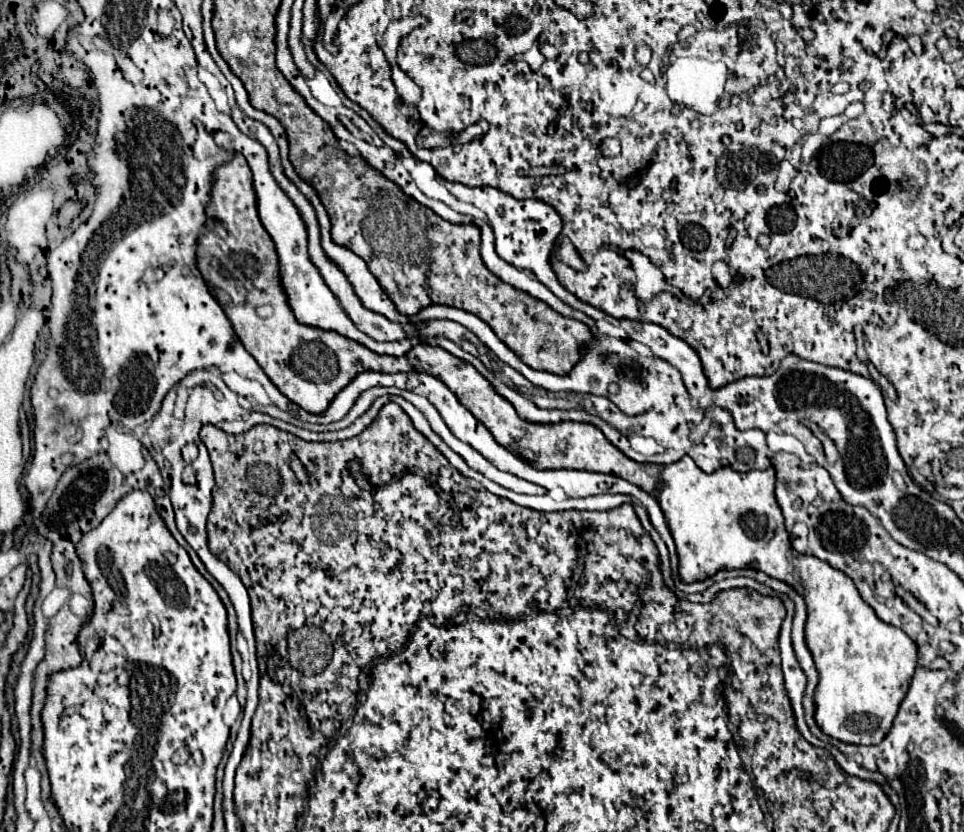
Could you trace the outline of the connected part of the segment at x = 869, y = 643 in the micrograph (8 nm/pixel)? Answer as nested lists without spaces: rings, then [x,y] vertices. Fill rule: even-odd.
[[[435,347],[435,363],[431,363],[431,375],[441,379],[455,395],[457,399],[491,431],[495,441],[503,445],[509,451],[515,451],[521,455],[527,463],[531,463],[537,469],[585,469],[585,471],[597,471],[597,473],[613,473],[649,495],[657,499],[661,505],[661,511],[667,519],[669,531],[675,539],[677,553],[681,559],[679,577],[683,583],[695,583],[705,581],[707,577],[713,577],[721,569],[743,569],[753,567],[769,577],[775,577],[779,581],[785,581],[793,589],[797,589],[805,603],[807,603],[807,625],[805,625],[805,639],[809,645],[809,651],[817,663],[817,669],[821,671],[821,679],[815,691],[815,703],[817,703],[817,723],[829,737],[835,737],[843,743],[853,745],[877,745],[885,739],[885,735],[891,731],[893,721],[897,717],[897,711],[901,707],[901,701],[905,699],[909,691],[909,683],[915,675],[919,651],[917,643],[909,639],[899,627],[887,625],[877,619],[873,609],[861,599],[853,579],[849,579],[845,573],[829,567],[829,563],[797,553],[795,563],[789,563],[785,553],[791,549],[791,541],[787,537],[787,529],[783,523],[783,515],[779,509],[779,503],[775,499],[775,469],[765,471],[735,471],[731,467],[723,467],[715,473],[703,473],[691,457],[683,457],[681,461],[673,465],[643,465],[633,459],[627,459],[613,443],[605,439],[605,435],[591,423],[557,423],[557,425],[539,425],[525,421],[517,415],[515,407],[497,391],[493,391],[493,385],[469,363],[453,357],[441,347]]]

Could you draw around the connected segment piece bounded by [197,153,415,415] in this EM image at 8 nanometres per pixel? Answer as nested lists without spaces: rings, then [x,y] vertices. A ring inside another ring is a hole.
[[[235,153],[235,159],[215,171],[215,177],[217,181],[211,189],[211,205],[207,209],[209,233],[199,239],[197,265],[213,297],[217,295],[217,301],[227,313],[245,349],[257,359],[267,377],[289,401],[309,413],[321,415],[327,411],[335,395],[363,371],[397,373],[403,371],[405,365],[415,369],[409,355],[399,359],[391,355],[377,355],[365,345],[335,331],[299,323],[289,307],[287,293],[281,283],[275,243],[257,215],[253,173],[245,157]],[[263,303],[273,307],[273,315],[267,319],[261,319],[255,311]]]

